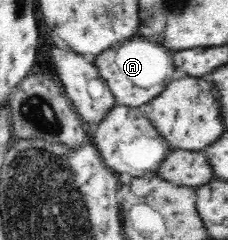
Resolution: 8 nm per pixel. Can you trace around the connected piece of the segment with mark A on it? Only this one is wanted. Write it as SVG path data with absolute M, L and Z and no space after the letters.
M140 35L133 37L133 39L129 38L129 41L121 42L118 45L119 47L115 45L95 57L98 72L107 81L118 105L137 108L150 103L173 79L173 73L176 69L173 59L175 51L165 49L159 41Z

